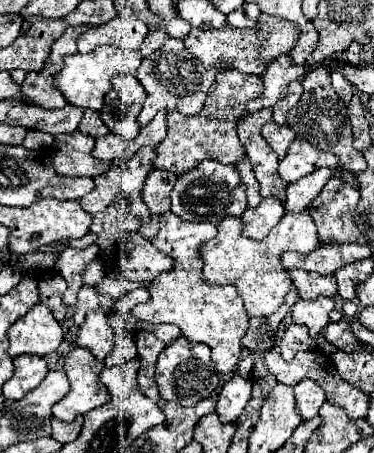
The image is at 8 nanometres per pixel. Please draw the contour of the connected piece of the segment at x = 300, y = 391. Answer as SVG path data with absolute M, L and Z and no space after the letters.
M302 380L294 386L294 394L296 394L296 402L298 402L298 414L304 420L310 420L318 414L320 406L326 402L326 392L322 388L318 388L318 384L314 380Z

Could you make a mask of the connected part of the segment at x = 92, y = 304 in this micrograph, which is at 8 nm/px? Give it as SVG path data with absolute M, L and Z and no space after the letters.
M82 286L82 290L78 292L78 302L76 302L76 312L74 312L74 322L76 322L78 326L82 326L88 310L100 310L100 308L108 310L108 308L114 308L114 306L116 306L116 300L98 294L96 288L86 288L86 286Z

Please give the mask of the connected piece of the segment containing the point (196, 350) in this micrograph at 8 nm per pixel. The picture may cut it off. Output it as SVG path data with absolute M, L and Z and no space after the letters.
M184 336L176 338L162 350L162 354L158 356L154 378L158 384L160 396L164 400L180 402L182 406L194 406L196 402L210 398L218 386L218 372L214 370L210 348L202 342L190 342Z

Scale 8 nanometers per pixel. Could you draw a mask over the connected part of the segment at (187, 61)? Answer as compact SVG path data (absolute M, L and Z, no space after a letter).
M168 38L166 44L158 50L154 50L150 56L146 56L136 72L138 82L144 86L146 90L146 102L142 108L142 114L138 116L138 122L142 122L142 126L146 126L160 110L178 110L186 116L194 116L202 110L208 88L212 86L214 78L218 72L222 72L224 66L212 66L212 68L204 68L198 60L194 60L194 56L190 56L190 52L186 50L186 46L180 40Z

